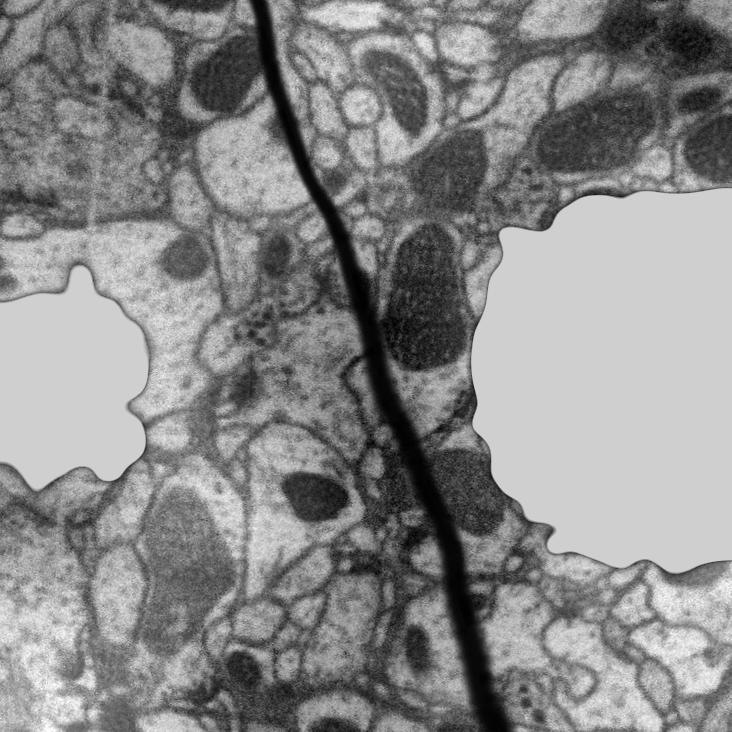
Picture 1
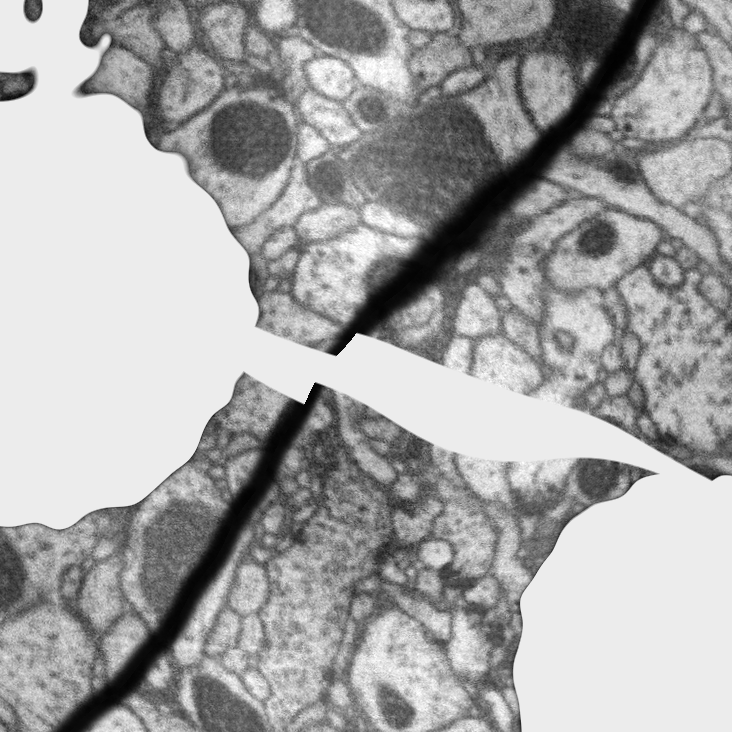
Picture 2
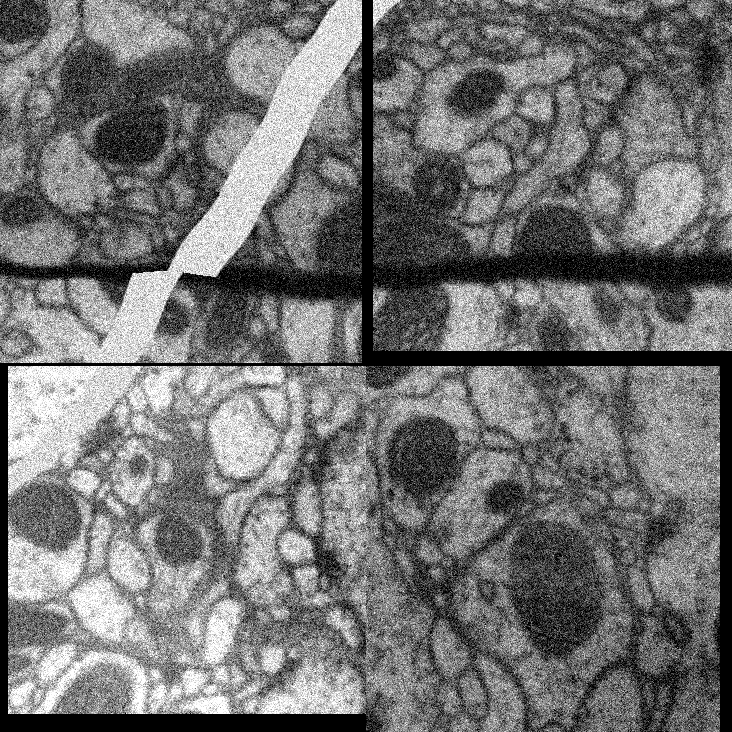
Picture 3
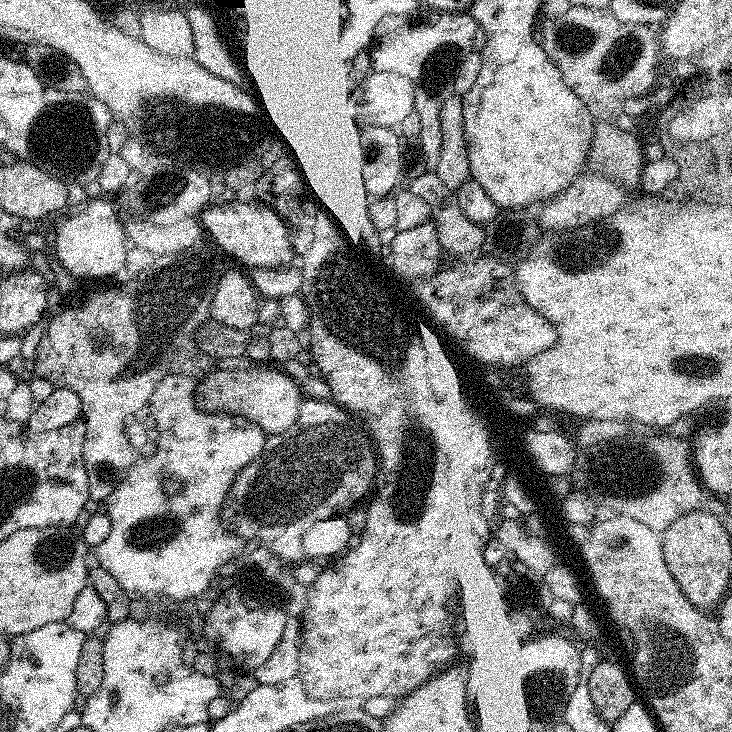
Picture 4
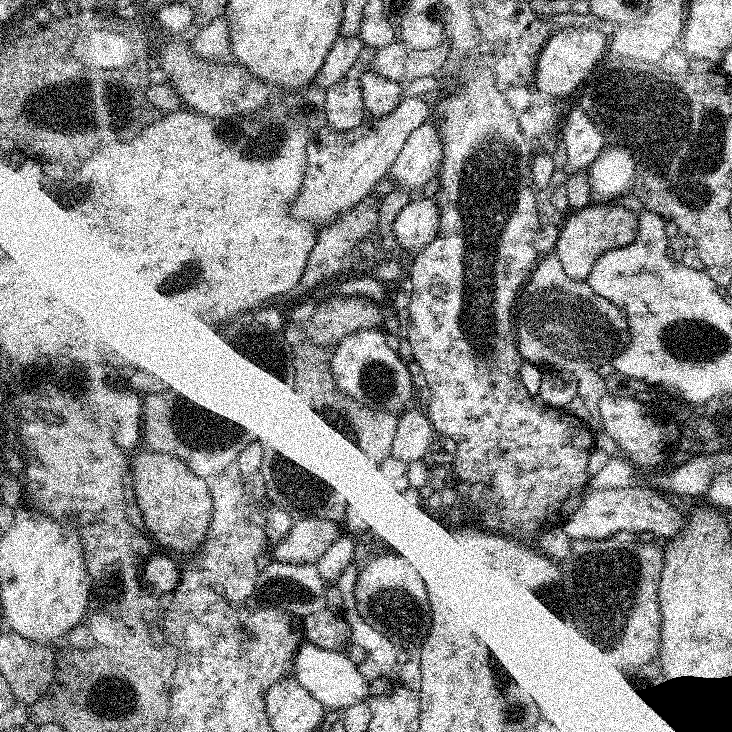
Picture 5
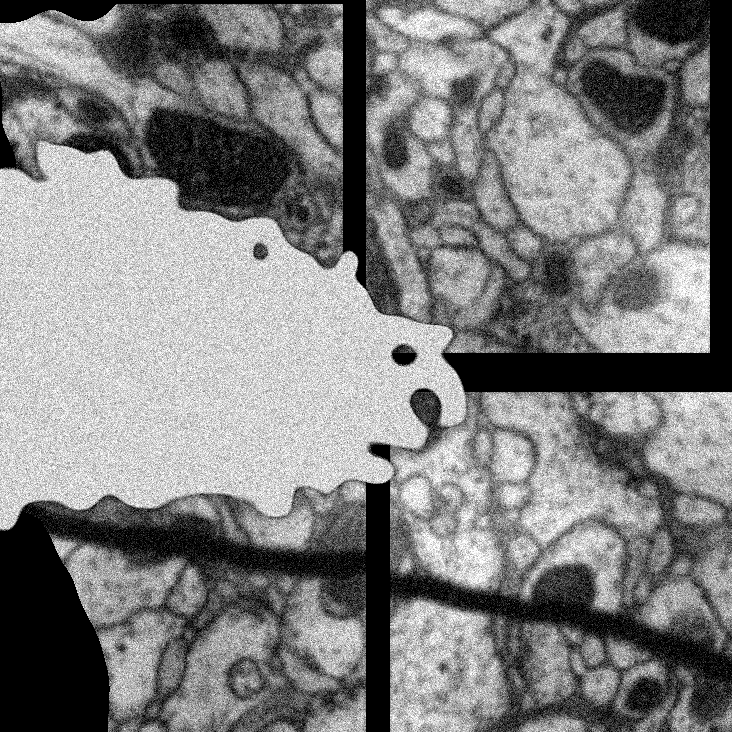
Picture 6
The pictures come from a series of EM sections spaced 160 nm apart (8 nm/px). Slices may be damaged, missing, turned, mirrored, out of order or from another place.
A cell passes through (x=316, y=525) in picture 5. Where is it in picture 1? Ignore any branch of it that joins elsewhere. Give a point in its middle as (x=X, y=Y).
(x=257, y=623)

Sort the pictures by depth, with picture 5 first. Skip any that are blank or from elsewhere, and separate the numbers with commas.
5, 4, 6, 1, 2, 3

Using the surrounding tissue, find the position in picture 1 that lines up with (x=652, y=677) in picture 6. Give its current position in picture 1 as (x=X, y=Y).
(x=229, y=648)

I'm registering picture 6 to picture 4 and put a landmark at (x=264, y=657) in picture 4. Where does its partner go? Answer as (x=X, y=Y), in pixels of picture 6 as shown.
(x=345, y=660)

